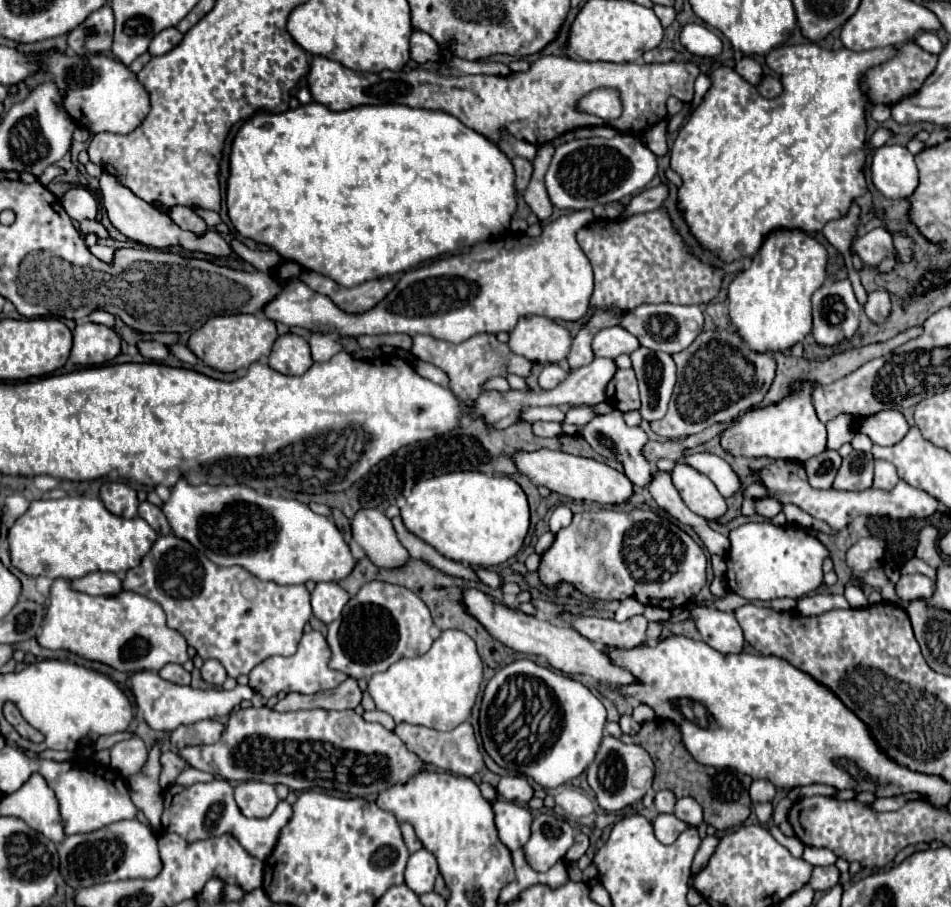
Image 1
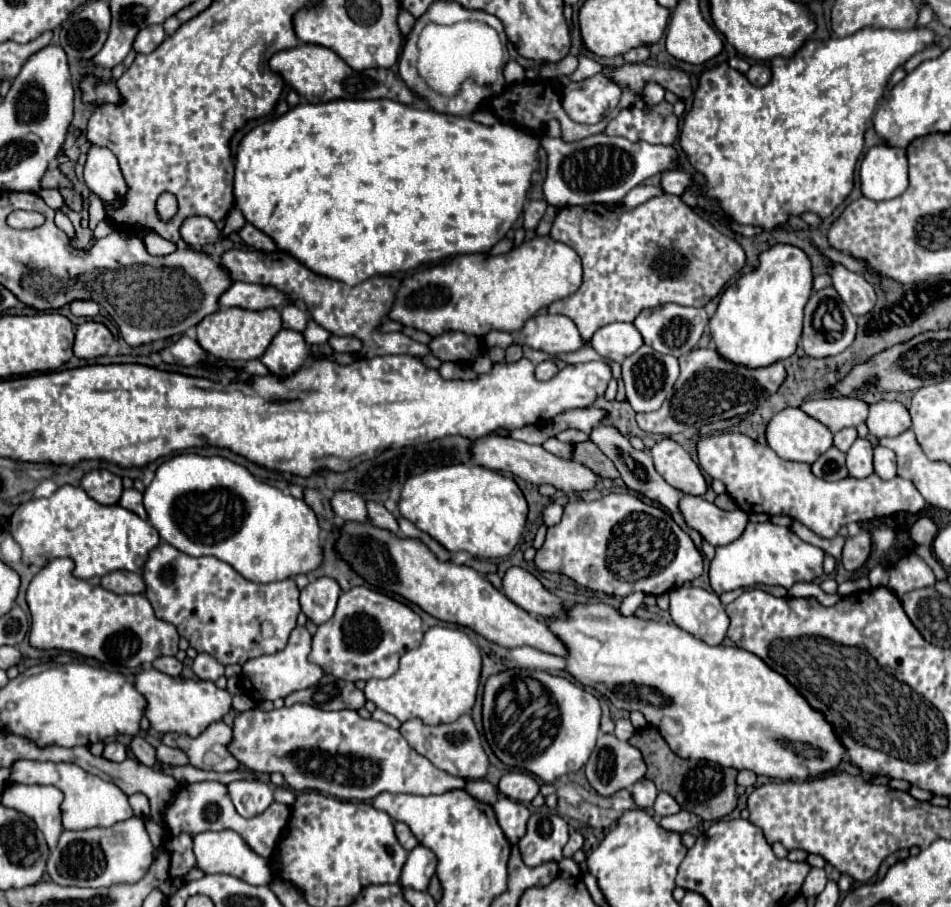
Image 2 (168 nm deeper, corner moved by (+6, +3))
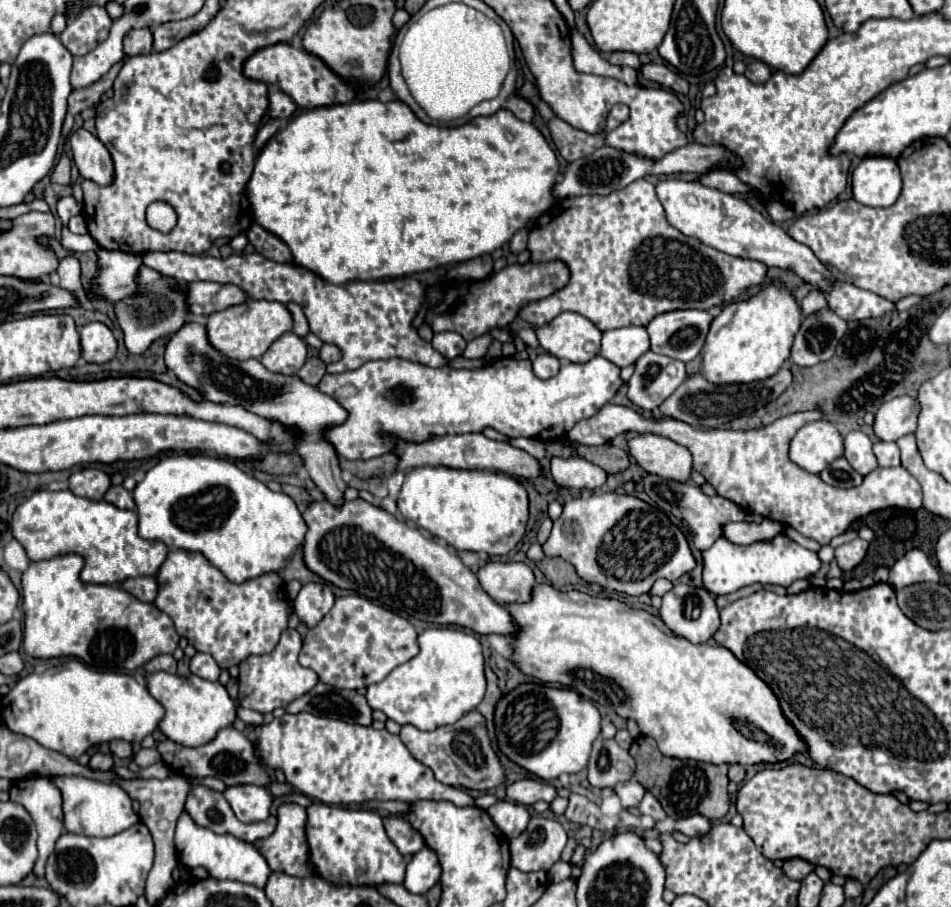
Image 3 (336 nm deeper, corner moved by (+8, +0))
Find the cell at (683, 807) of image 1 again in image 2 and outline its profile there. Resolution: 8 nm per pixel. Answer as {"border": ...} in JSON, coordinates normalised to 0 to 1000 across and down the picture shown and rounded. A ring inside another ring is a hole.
{"border":[[[692,874],[686,892],[688,892],[690,903],[694,903],[694,901],[700,901],[700,899],[713,896],[713,894],[715,894],[715,888],[707,881],[707,877],[702,877],[702,874]]]}

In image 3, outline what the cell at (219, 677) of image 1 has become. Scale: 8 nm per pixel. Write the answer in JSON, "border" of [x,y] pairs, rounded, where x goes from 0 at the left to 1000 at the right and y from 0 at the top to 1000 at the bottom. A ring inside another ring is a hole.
{"border":[[[206,719],[206,723],[200,728],[200,741],[210,748],[223,750],[223,752],[227,752],[231,745],[231,736],[225,730],[225,725],[221,721],[212,721],[212,719]]]}

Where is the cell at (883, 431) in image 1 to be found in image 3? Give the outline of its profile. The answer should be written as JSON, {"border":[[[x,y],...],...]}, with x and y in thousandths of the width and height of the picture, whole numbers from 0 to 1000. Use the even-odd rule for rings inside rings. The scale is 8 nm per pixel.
{"border":[[[944,437],[930,443],[919,456],[919,479],[923,485],[942,487],[963,474],[965,443],[957,437]]]}

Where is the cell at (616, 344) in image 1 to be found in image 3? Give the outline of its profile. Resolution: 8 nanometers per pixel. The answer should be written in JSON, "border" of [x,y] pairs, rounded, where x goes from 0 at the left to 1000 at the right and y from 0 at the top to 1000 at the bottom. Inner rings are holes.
{"border":[[[658,359],[648,364],[637,364],[633,368],[631,393],[656,406],[667,401],[681,384],[683,384],[683,375],[679,364],[675,359]]]}

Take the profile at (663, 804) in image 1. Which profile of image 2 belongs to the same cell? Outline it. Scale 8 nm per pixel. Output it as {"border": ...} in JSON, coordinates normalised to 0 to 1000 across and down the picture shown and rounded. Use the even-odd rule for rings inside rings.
{"border":[[[679,857],[673,859],[673,861],[669,861],[669,863],[665,865],[662,874],[665,874],[667,885],[669,885],[673,892],[686,892],[686,885],[688,885],[688,881],[690,881],[690,877],[692,877],[688,863],[686,863],[683,859],[679,859]]]}

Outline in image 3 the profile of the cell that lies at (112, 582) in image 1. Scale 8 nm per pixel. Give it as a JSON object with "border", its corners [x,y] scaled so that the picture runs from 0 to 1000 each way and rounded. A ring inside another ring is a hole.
{"border":[[[143,635],[143,637],[135,637],[126,644],[128,650],[132,650],[135,655],[139,655],[141,659],[145,659],[147,664],[162,664],[164,659],[164,637],[162,635]]]}

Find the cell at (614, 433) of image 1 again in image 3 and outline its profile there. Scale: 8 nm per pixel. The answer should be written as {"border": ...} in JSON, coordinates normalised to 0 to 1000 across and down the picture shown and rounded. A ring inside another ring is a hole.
{"border":[[[679,520],[679,523],[675,525],[675,529],[673,529],[673,536],[675,536],[677,542],[683,547],[683,551],[692,556],[694,562],[698,562],[700,567],[709,567],[711,571],[717,573],[717,578],[719,578],[719,580],[723,582],[723,587],[728,589],[730,602],[732,602],[736,609],[744,606],[744,604],[759,591],[759,587],[757,587],[757,580],[759,580],[759,578],[763,578],[763,576],[778,576],[778,573],[784,571],[784,567],[782,567],[772,553],[768,553],[768,551],[763,551],[763,549],[759,549],[759,547],[747,549],[747,547],[742,547],[736,538],[726,536],[726,534],[707,531],[707,536],[702,538],[700,531],[698,531],[698,527]]]}

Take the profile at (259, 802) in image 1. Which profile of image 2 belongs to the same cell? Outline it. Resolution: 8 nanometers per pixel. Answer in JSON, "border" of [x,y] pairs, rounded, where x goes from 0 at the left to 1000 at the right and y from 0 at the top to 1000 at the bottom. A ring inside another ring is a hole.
{"border":[[[244,861],[240,865],[242,881],[254,901],[273,899],[288,881],[286,865],[278,861]]]}

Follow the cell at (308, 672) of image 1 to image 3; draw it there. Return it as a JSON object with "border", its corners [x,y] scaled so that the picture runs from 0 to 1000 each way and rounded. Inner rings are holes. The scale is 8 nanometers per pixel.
{"border":[[[303,692],[303,695],[299,695],[292,712],[284,721],[259,725],[252,732],[250,774],[257,781],[280,787],[280,785],[286,785],[288,781],[301,781],[307,772],[326,763],[334,752],[334,743],[330,743],[330,739],[322,739],[313,732],[315,717],[318,717],[318,701],[313,699],[313,695]]]}

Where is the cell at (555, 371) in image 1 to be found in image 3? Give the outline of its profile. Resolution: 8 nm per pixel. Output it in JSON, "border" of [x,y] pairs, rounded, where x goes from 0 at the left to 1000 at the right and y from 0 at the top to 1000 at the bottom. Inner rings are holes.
{"border":[[[566,390],[566,395],[562,397],[562,412],[566,417],[580,417],[583,412],[587,412],[589,408],[589,397],[583,395],[580,390]]]}

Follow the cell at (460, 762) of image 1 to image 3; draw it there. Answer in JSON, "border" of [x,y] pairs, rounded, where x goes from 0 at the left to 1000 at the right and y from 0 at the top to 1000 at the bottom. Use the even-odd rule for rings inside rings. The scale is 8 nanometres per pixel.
{"border":[[[501,783],[488,787],[479,798],[465,800],[454,807],[444,807],[437,800],[427,798],[421,805],[421,814],[437,838],[454,847],[458,860],[465,864],[492,871],[515,871],[530,862],[530,849],[515,822],[509,792]]]}

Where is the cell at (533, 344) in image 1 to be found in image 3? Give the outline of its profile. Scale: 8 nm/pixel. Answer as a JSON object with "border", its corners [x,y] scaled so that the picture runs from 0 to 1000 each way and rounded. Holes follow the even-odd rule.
{"border":[[[591,344],[574,359],[564,362],[568,381],[587,397],[618,399],[631,386],[633,366],[606,344]]]}

